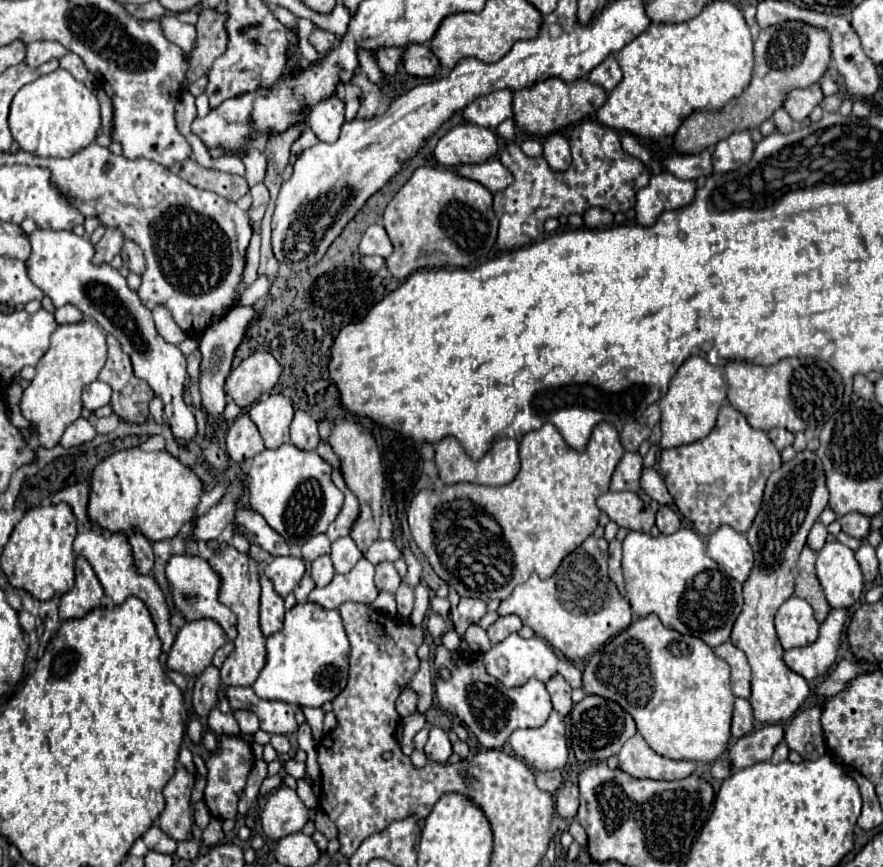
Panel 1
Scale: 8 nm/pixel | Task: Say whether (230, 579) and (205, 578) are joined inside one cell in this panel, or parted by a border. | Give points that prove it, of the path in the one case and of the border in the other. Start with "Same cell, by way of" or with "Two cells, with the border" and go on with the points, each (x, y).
Two cells, with the border (209, 559), (212, 569), (220, 576), (219, 600), (221, 604), (228, 606), (235, 613), (237, 619), (236, 627), (238, 634), (234, 641)

